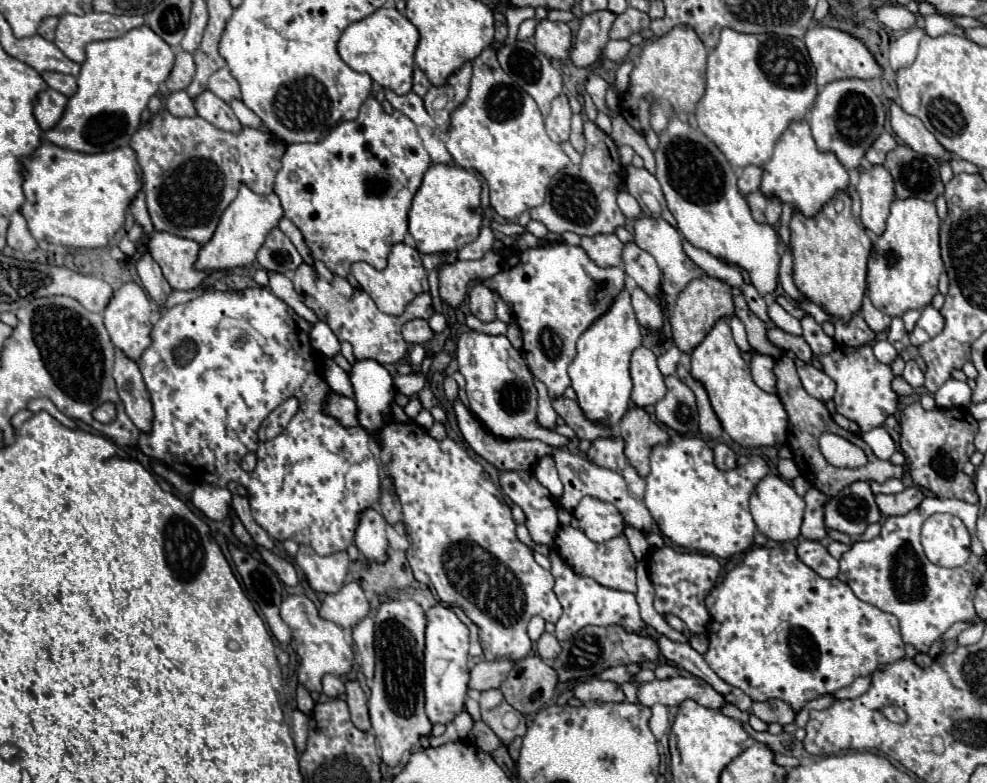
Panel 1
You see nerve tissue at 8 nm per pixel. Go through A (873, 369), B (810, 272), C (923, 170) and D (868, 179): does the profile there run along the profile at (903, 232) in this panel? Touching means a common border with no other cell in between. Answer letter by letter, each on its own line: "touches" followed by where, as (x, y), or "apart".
A: apart
B: touches (867, 268)
C: touches (914, 197)
D: touches (887, 218)

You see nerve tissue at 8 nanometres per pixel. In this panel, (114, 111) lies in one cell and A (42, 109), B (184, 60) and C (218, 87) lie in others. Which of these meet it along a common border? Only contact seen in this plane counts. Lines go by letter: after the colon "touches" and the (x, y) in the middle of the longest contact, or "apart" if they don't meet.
A: touches (59, 119)
B: touches (171, 69)
C: apart

